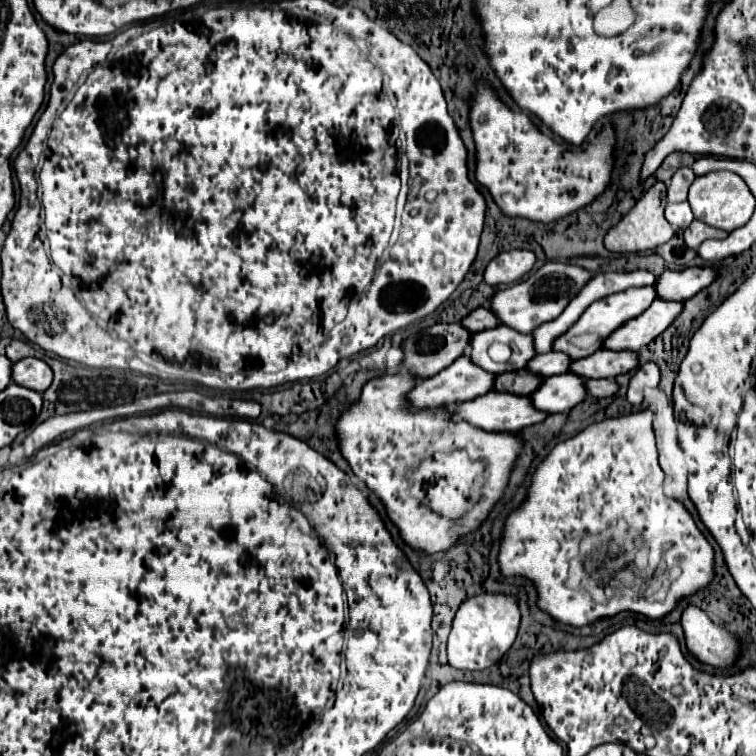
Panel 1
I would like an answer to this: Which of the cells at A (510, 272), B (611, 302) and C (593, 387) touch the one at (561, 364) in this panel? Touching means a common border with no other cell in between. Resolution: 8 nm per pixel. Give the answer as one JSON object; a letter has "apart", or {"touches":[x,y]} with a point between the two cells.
{"A":"apart","B":{"touches":[563,353]},"C":"apart"}

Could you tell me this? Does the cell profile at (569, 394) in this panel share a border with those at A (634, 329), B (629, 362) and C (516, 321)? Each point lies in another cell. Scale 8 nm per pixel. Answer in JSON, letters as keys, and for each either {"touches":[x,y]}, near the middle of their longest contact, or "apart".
{"A":"apart","B":{"touches":[577,374]},"C":"apart"}

